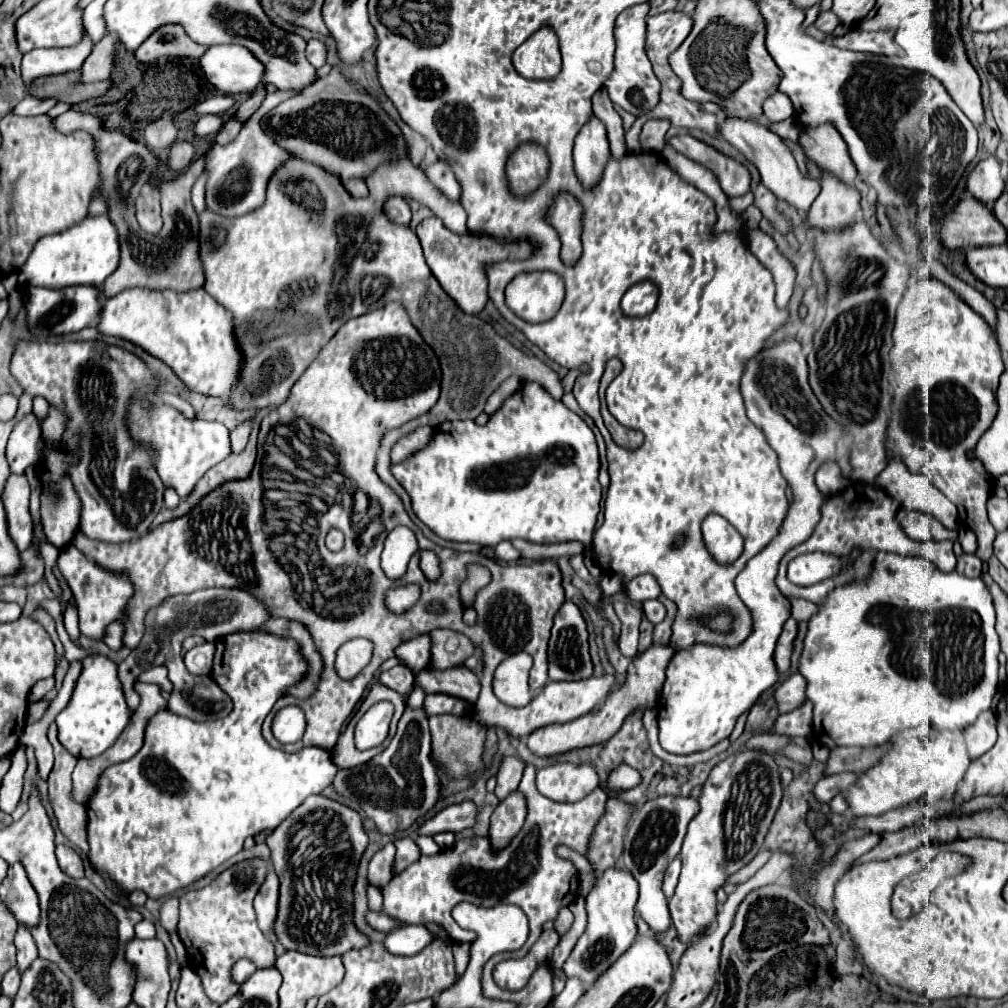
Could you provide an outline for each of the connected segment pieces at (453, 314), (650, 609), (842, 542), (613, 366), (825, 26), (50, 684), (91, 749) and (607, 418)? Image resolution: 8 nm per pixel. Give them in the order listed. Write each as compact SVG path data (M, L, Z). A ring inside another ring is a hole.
M292 159L288 165L280 167L268 185L266 203L242 217L222 217L212 211L200 213L200 247L206 273L204 289L220 301L236 317L236 335L244 353L248 353L248 369L244 369L244 385L232 393L232 401L238 409L246 407L276 407L286 401L294 383L318 357L320 349L336 335L336 331L354 317L372 313L386 305L388 301L400 301L416 329L422 333L424 341L436 349L442 363L442 395L434 409L430 409L420 423L430 427L418 427L414 433L406 435L416 423L408 423L382 441L380 449L392 451L392 463L402 463L420 449L424 449L434 437L434 429L444 421L452 419L476 419L484 413L488 397L500 387L508 377L518 377L520 383L532 381L544 387L552 399L562 397L562 383L558 375L536 357L528 357L516 347L512 347L504 337L500 337L490 323L476 315L464 313L460 307L452 307L450 297L444 293L432 271L428 269L418 235L408 225L392 223L384 213L374 213L364 209L362 199L354 199L332 173L324 173L316 165ZM330 195L330 217L324 217L322 209L316 211L318 203L326 203Z
M652 599L652 601L644 601L642 603L642 609L644 609L644 615L652 621L652 623L660 623L666 615L666 609L664 605L658 601L658 599Z
M854 483L848 489L844 489L841 496L835 497L833 495L824 501L824 505L820 507L820 521L814 527L812 535L804 543L786 551L784 557L780 559L778 587L780 587L782 595L794 597L794 599L806 599L806 601L812 601L816 605L822 605L830 591L844 587L848 583L854 583L854 581L864 581L866 577L870 577L872 557L880 551L882 553L896 553L896 555L920 555L920 557L932 561L940 571L946 571L946 573L954 571L956 557L952 551L952 541L914 541L914 539L910 539L896 519L898 511L902 509L900 501L896 501L894 497L888 497L888 493L884 493L884 489L878 491L874 485ZM854 549L862 549L862 555L856 559L856 565L852 569L840 573L840 577L832 577L828 581L820 581L820 583L810 585L810 587L794 585L786 577L786 567L790 563L790 557L796 557L800 553L812 553L812 551L830 551L830 553L842 557L842 555L852 553Z
M610 359L610 361L606 363L606 371L604 371L602 383L600 383L600 397L604 397L606 387L610 385L610 381L612 381L620 371L622 371L622 361L620 361L620 359Z
M820 11L814 25L816 25L822 33L832 33L834 27L838 25L838 17L836 17L832 11Z
M54 677L38 681L38 683L32 687L32 691L30 691L30 697L32 697L32 701L38 701L38 699L42 699L42 697L44 697L46 693L50 693L54 687L56 687L56 679L54 679Z
M92 655L82 661L82 673L76 681L68 707L56 717L58 739L74 757L102 755L126 729L132 711L126 705L122 683L118 679L118 665L104 655Z
M602 401L602 419L604 419L604 425L608 427L614 443L618 443L620 447L624 447L624 449L636 449L636 447L642 445L644 435L642 435L640 431L626 429L624 425L620 425L620 423L610 415L610 411L608 411L608 407L604 405L604 401Z

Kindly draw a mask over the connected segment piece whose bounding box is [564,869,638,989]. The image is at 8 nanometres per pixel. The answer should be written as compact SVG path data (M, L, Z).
M606 869L602 873L602 877L596 881L594 889L586 897L588 927L584 935L578 939L568 961L564 963L564 973L568 977L578 977L586 985L586 989L590 989L598 981L598 977L604 975L614 965L614 961L628 949L628 945L634 943L638 931L634 921L636 899L638 899L638 885L628 871Z

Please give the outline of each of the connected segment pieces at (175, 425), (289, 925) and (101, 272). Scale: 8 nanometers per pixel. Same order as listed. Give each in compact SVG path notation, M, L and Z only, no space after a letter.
M132 401L130 403L130 433L136 441L150 443L158 451L156 469L166 487L174 487L180 497L186 497L196 481L214 465L224 461L232 455L230 431L224 423L218 421L202 421L202 419L188 419L178 409L166 403L154 403L152 407L146 401Z
M312 795L292 817L282 821L272 835L268 835L268 847L272 851L274 871L280 877L280 913L276 919L278 941L286 949L294 949L308 955L344 955L350 949L360 949L370 943L354 925L354 885L360 859L368 847L368 835L362 829L360 815L324 795Z
M108 215L86 217L78 225L70 227L62 233L54 233L54 235L46 235L46 237L38 239L30 257L18 271L18 283L22 287L52 287L52 289L70 287L70 285L102 285L106 281L106 277L116 271L118 265L120 265L120 241L118 241L116 225L112 223L112 219Z

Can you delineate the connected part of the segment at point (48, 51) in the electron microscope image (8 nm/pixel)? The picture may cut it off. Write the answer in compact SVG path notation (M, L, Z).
M87 31L82 41L74 47L37 48L24 55L22 59L22 81L28 87L38 77L64 73L64 71L78 71L91 53L92 41Z

